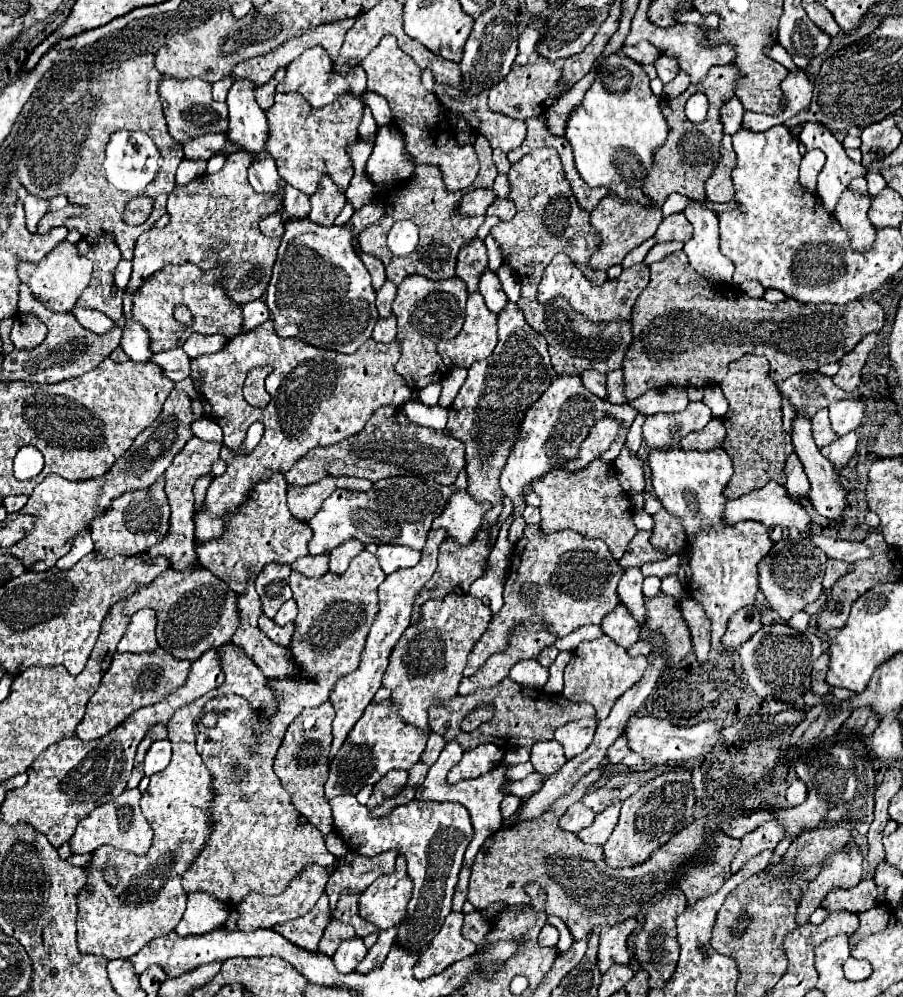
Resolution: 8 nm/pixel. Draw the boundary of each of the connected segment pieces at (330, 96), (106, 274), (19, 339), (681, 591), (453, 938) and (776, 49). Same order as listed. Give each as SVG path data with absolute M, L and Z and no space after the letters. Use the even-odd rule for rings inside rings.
M313 46L313 48L307 48L299 58L295 58L285 68L285 78L283 78L283 82L277 84L277 92L299 92L301 96L305 96L305 100L313 108L321 108L325 104L331 104L337 96L348 93L357 96L357 99L363 103L361 92L367 88L366 83L366 73L360 65L352 68L346 77L341 76L341 74L335 74L327 52L321 46ZM347 81L355 88L349 87Z
M111 236L83 238L77 244L77 250L81 256L93 262L91 282L79 296L77 306L99 310L111 320L119 320L123 316L123 290L113 284L113 272L121 260L121 252L115 246L115 240Z
M33 314L15 316L11 340L17 350L31 350L31 348L39 346L45 340L45 334L47 334L47 328L43 322L39 322L37 316L33 316Z
M669 574L669 576L663 576L661 578L661 592L671 594L677 600L683 600L685 598L685 588L679 584L679 580L677 580L675 574Z
M451 912L439 934L431 940L429 948L419 956L413 968L417 980L441 974L453 962L463 960L475 952L475 944L471 944L461 936L461 926L463 926L463 914Z
M773 44L773 46L767 50L767 56L769 56L771 60L775 60L775 62L783 64L783 66L785 66L787 70L791 70L791 72L795 72L795 70L797 70L797 66L793 64L791 56L785 52L785 48L781 48L781 44Z

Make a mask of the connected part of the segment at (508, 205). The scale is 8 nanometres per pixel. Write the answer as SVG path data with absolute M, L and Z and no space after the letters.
M495 198L495 202L487 208L487 216L497 216L501 220L511 220L515 216L515 202L511 200L501 200L501 198Z

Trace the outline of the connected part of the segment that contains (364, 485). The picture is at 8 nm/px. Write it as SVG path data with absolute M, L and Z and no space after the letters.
M327 476L315 484L309 484L309 486L287 488L287 506L297 520L307 522L307 520L311 520L311 516L315 516L315 512L321 508L325 498L329 498L335 490L343 488L343 490L365 492L371 486L373 484L363 478L343 478L343 476L331 478L331 476Z

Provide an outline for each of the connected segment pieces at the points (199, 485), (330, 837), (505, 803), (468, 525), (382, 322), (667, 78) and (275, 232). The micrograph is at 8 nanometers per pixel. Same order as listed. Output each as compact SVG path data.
M207 474L207 476L201 476L201 478L195 482L193 494L195 494L195 510L197 510L197 512L199 512L199 508L203 508L203 494L207 492L211 480L213 480L213 476Z
M329 832L325 836L325 842L327 842L327 850L335 856L335 858L343 858L347 854L347 846L343 844L343 840L339 838L339 834L335 832Z
M508 795L503 799L500 805L500 811L504 820L507 820L512 814L517 811L520 800L520 798L511 795Z
M455 490L449 496L441 516L433 520L433 528L445 528L447 536L465 546L475 538L481 518L489 508L491 504L477 504L467 492Z
M393 314L389 318L379 318L377 324L375 324L375 330L373 330L375 342L391 342L397 334L395 326L397 326L397 322L395 322Z
M661 54L659 58L657 58L655 68L657 68L657 76L659 76L659 78L661 78L661 82L665 82L665 84L667 84L667 82L671 82L680 70L677 60L665 54Z
M273 212L271 216L263 218L259 222L259 228L261 228L261 232L265 236L277 236L277 238L281 238L283 236L283 220L281 220L281 214L279 212Z

